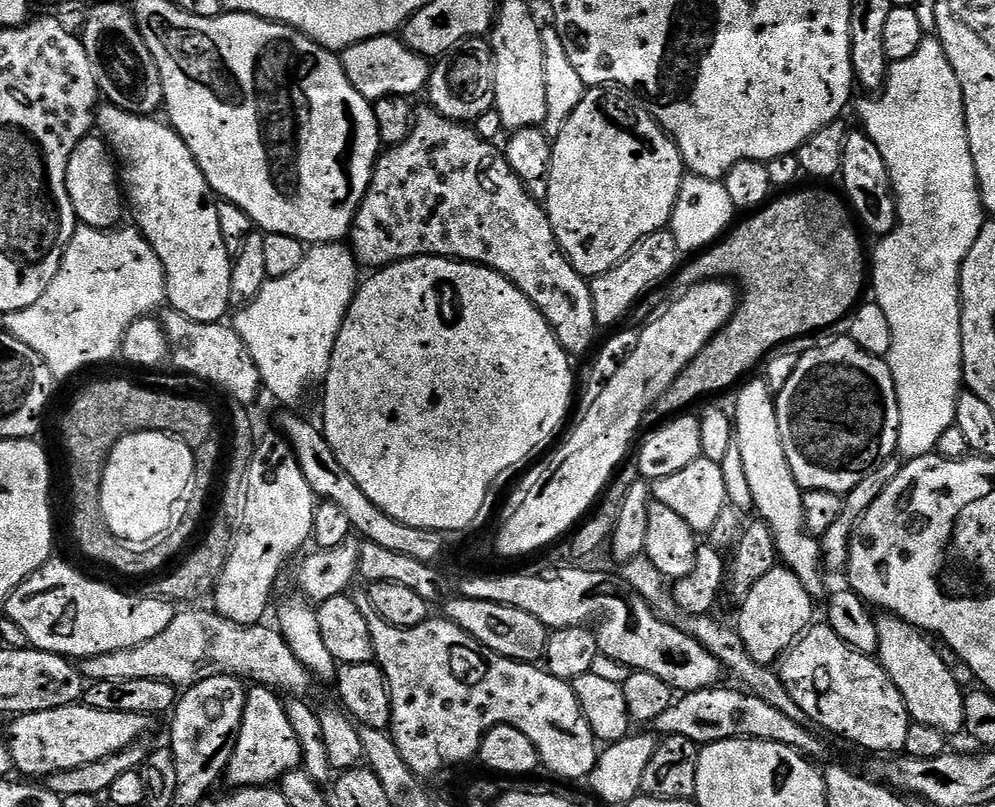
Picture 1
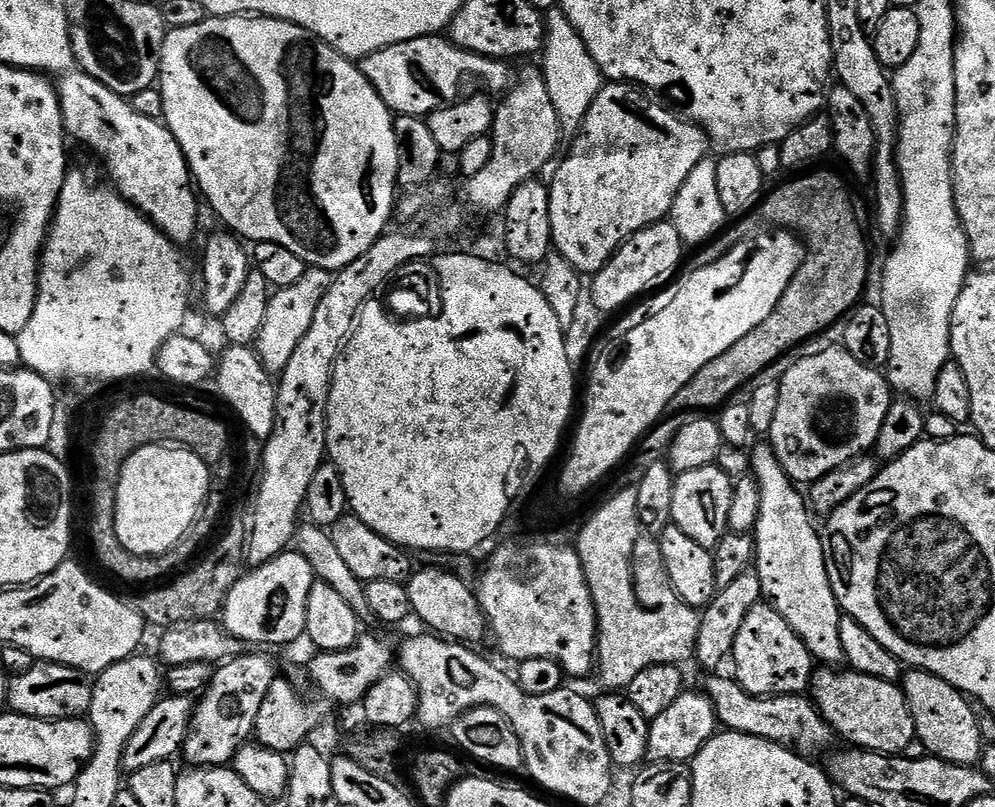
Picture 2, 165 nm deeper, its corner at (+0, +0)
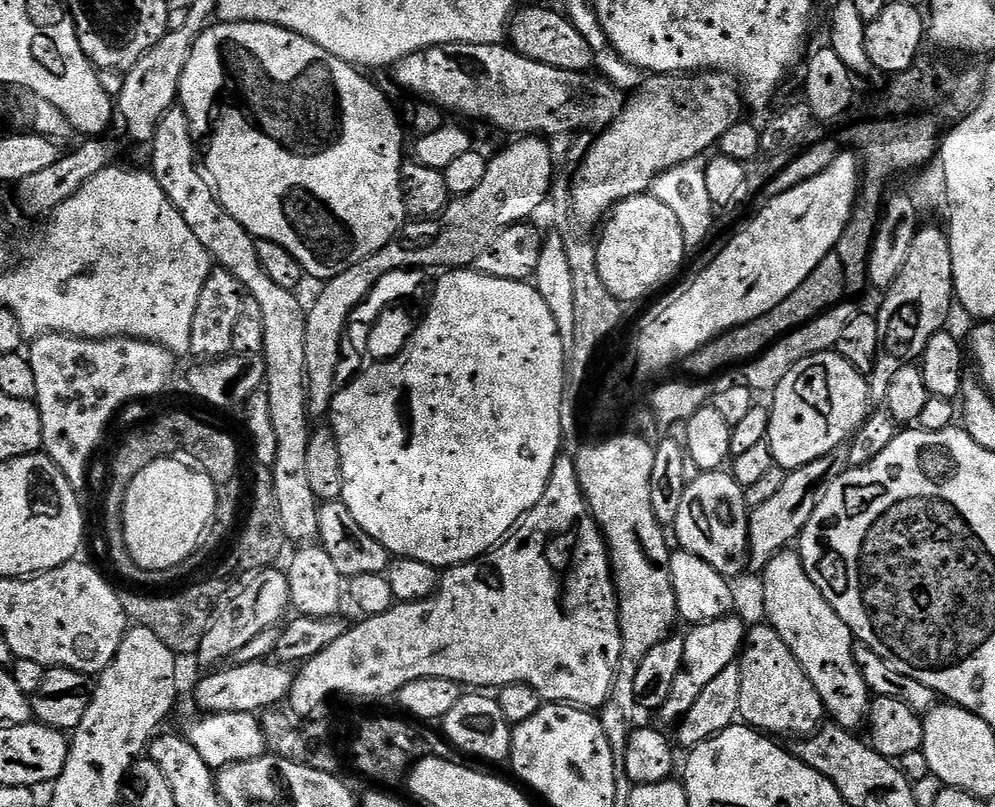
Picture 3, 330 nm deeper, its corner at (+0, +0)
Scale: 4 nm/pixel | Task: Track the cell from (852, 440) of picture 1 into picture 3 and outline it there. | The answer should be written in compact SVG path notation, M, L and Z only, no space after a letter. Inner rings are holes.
M833 350L802 358L782 378L771 400L766 448L776 459L775 467L791 470L806 466L851 441L870 415L870 384L865 373L850 366L846 358Z

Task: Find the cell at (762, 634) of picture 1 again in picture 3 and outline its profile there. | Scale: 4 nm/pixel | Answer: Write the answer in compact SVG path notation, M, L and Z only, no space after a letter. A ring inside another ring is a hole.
M761 622L747 629L738 663L742 670L742 695L738 697L739 719L748 727L776 738L803 738L812 735L825 723L824 703L822 698L818 698L818 690L814 690L814 682L806 678L806 670L802 670L790 646L782 642L771 624Z

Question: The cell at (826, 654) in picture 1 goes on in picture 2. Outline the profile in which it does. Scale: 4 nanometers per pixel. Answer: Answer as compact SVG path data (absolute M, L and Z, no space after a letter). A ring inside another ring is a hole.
M820 666L812 674L810 699L824 715L833 733L839 739L841 736L848 740L844 742L849 745L865 748L868 752L881 752L884 756L898 756L916 739L914 718L899 683L872 678L861 672Z

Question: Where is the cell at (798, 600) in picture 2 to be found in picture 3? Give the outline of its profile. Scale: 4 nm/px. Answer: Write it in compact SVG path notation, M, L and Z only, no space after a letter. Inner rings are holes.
M785 550L777 554L770 566L766 566L762 580L767 623L790 646L802 670L806 670L806 678L814 682L814 690L818 690L818 698L822 698L831 723L849 730L859 729L859 724L861 727L868 719L870 693L866 682L862 682L862 670L858 670L854 658L854 637L846 622L838 618L822 590L810 582L799 551Z

